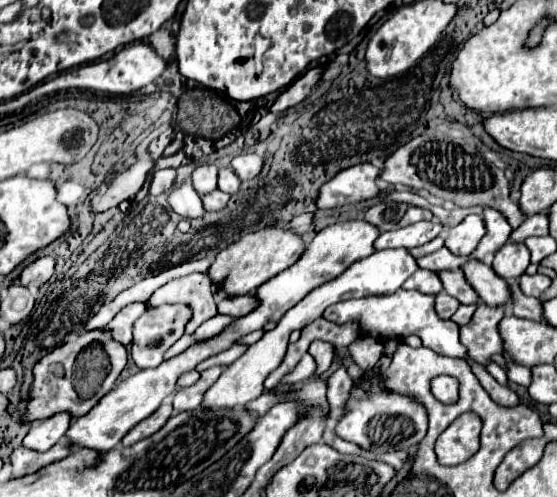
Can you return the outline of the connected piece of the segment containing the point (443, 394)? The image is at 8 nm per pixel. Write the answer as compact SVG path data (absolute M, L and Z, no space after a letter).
M439 376L431 382L431 392L433 396L443 402L443 404L453 404L459 400L459 384L455 378L449 378L449 376Z

